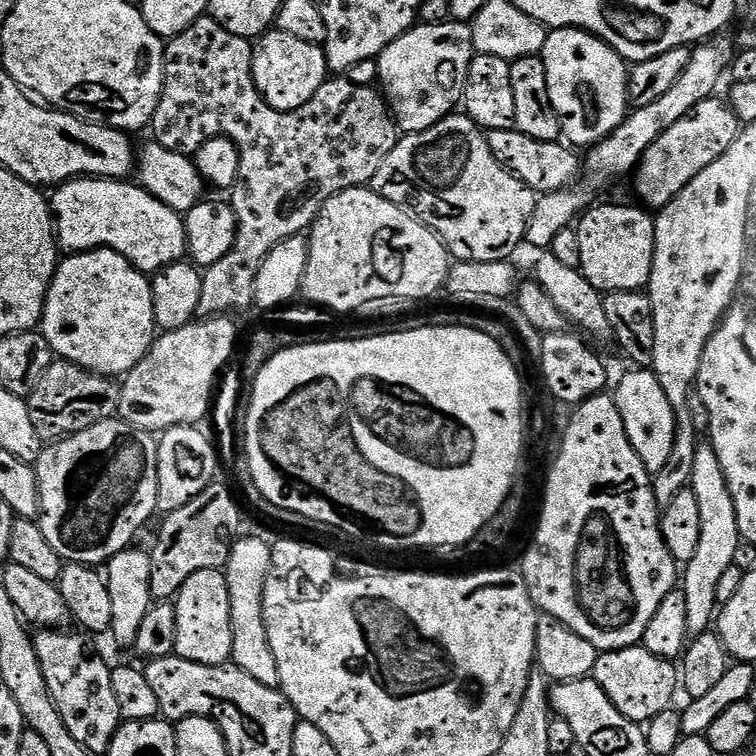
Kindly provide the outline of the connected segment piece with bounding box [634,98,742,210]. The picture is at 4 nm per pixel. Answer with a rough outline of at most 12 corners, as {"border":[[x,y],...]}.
{"border":[[723,99],[698,102],[634,169],[636,192],[659,210],[742,125]]}

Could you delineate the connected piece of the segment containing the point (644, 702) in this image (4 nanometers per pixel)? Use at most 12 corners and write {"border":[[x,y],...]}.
{"border":[[643,646],[601,652],[591,679],[644,726],[678,696],[678,668]]}

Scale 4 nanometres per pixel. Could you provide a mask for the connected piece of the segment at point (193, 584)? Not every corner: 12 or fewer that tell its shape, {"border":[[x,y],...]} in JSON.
{"border":[[219,568],[190,574],[174,597],[175,655],[232,658],[230,590]]}

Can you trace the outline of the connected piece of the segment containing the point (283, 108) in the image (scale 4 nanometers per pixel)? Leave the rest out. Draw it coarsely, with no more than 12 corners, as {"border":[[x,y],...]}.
{"border":[[269,30],[252,49],[264,101],[293,112],[329,79],[323,47]]}

